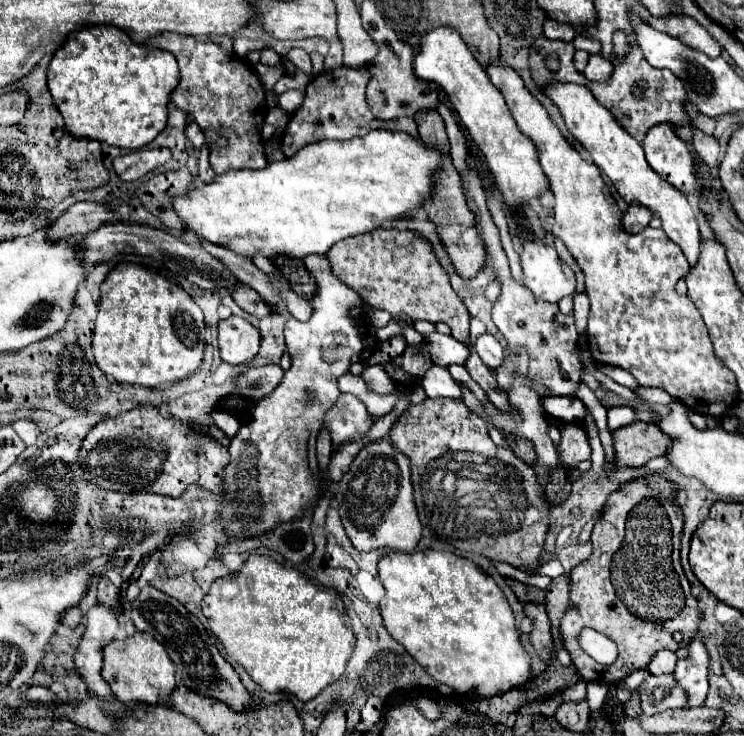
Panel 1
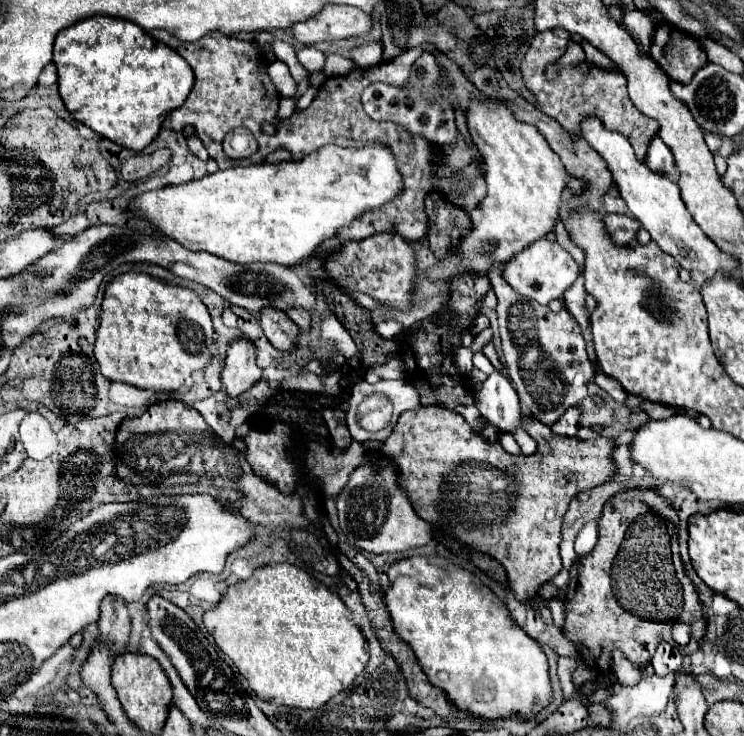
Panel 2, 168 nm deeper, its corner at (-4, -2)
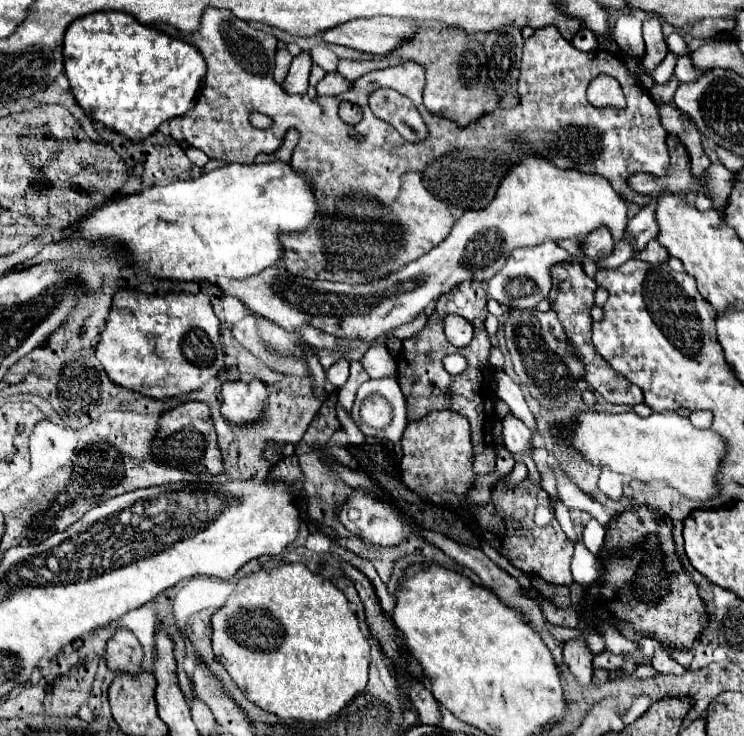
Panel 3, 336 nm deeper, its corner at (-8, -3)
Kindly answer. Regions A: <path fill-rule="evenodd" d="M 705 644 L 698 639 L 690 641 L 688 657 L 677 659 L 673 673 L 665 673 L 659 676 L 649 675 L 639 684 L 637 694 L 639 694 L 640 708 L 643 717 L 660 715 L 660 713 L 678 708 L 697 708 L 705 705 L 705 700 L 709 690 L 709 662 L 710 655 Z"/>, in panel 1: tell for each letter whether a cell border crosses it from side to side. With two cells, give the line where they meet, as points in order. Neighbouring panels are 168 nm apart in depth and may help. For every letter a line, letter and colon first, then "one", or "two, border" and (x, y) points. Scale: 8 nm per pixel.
A: two, border (673, 673), (677, 685), (686, 696), (684, 706)

